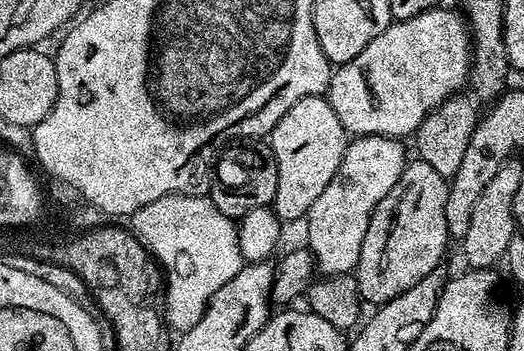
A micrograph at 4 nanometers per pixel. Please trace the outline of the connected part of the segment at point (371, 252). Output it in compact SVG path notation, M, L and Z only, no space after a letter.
M422 161L408 162L401 173L397 185L385 193L385 197L377 205L373 217L369 221L369 229L365 229L365 241L361 241L361 257L354 269L359 298L364 304L382 305L393 301L393 297L401 297L421 277L429 277L433 269L444 262L443 254L447 251L449 236L445 225L445 201L447 200L448 180L433 169L433 165L425 165Z

